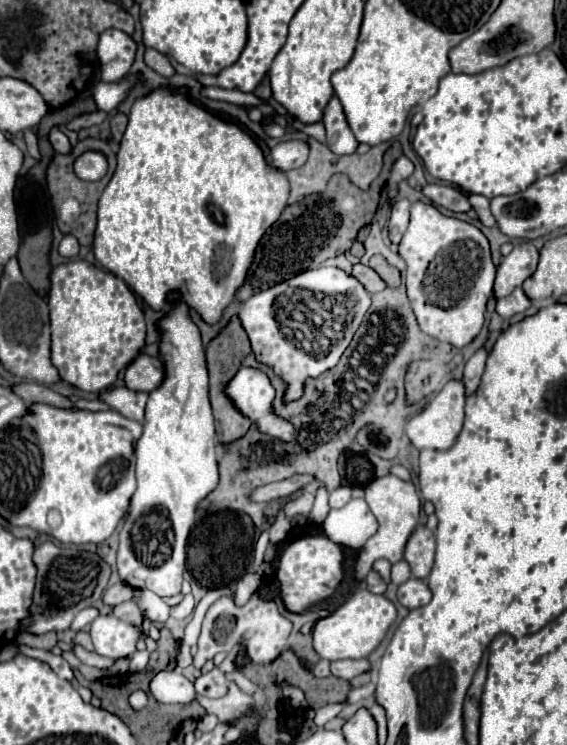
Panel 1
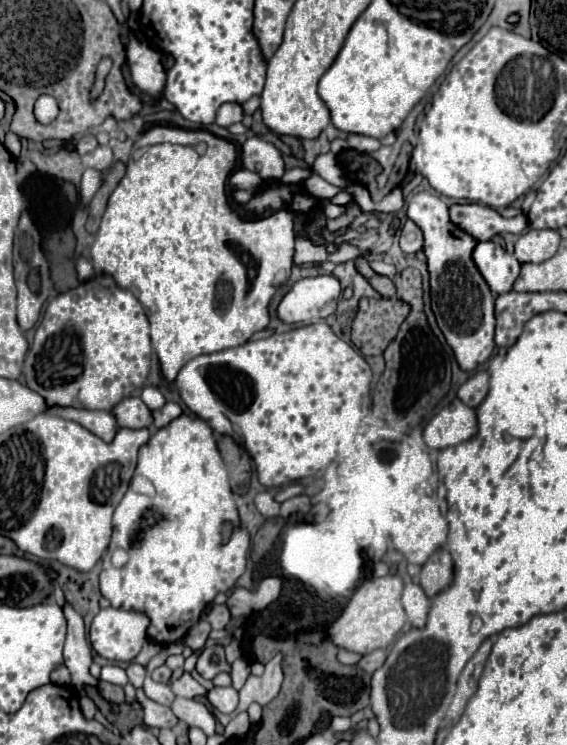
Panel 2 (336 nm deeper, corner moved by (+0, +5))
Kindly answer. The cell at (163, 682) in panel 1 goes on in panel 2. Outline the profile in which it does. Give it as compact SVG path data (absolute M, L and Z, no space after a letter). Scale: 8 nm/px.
M213 686L211 690L207 690L207 700L215 710L223 714L231 714L237 708L237 690L231 686L227 688Z

